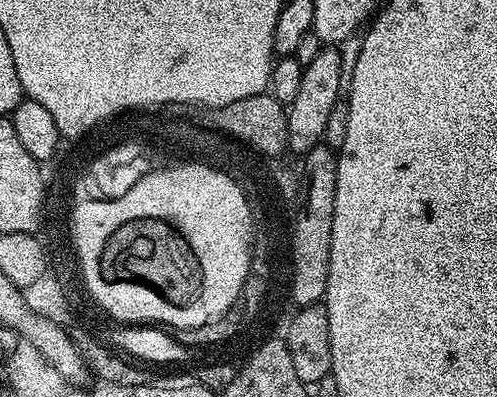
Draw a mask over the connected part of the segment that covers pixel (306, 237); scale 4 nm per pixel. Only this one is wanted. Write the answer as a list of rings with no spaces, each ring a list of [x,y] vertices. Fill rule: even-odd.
[[[320,145],[302,156],[307,163],[305,205],[298,219],[298,238],[295,239],[295,265],[298,279],[295,297],[303,306],[318,304],[327,294],[329,253],[333,237],[333,209],[337,193],[337,155],[332,148]]]

